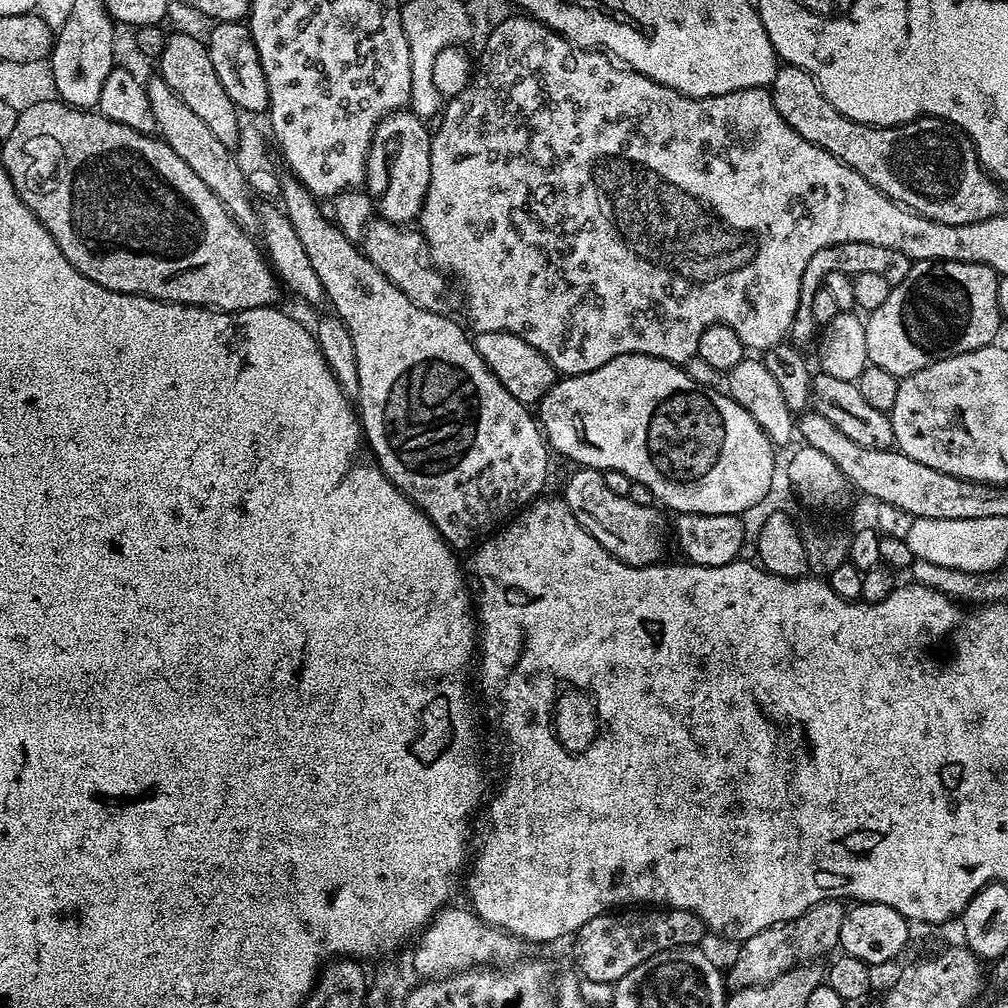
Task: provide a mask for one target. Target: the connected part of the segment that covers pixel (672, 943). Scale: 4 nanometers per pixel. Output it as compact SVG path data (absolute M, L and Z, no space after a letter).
M648 908L623 912L595 916L573 935L572 958L577 967L574 968L583 979L615 984L654 954L670 948L699 945L706 934L703 920L684 909Z

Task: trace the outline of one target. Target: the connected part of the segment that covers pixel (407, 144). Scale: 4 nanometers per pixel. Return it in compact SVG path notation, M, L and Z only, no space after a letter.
M410 110L392 112L378 122L370 142L364 184L379 219L408 226L419 217L430 186L431 145L429 125Z

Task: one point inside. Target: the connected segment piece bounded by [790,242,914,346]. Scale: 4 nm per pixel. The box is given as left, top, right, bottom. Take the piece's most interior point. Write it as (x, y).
(853, 258)

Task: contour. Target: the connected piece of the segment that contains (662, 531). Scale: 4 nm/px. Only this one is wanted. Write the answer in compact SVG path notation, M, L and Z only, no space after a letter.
M577 467L576 473L564 484L562 498L580 523L607 552L614 554L624 564L646 566L665 559L664 551L670 544L670 520L653 505L639 505L629 496L606 490L604 473L595 468Z

